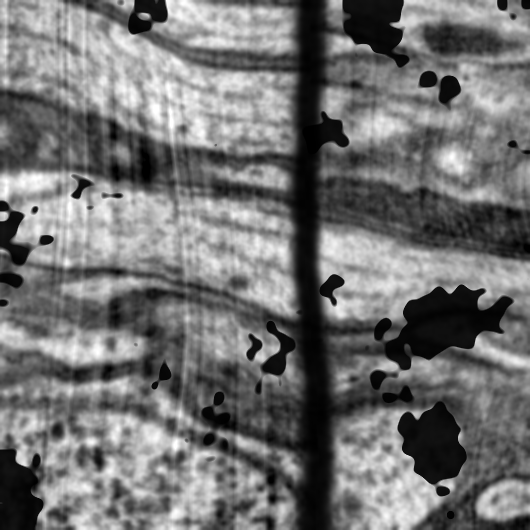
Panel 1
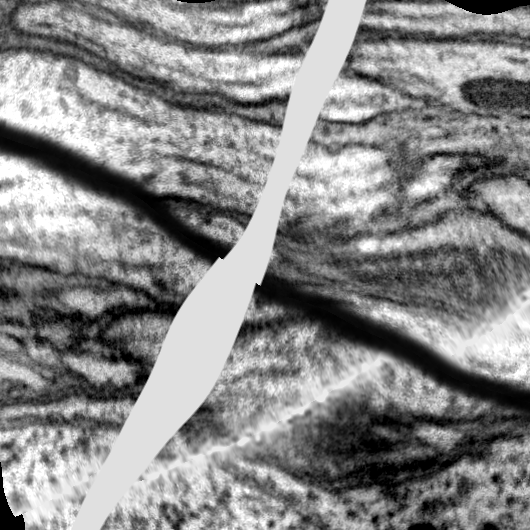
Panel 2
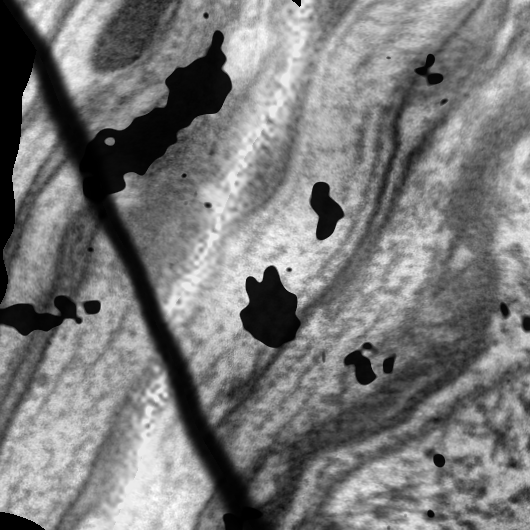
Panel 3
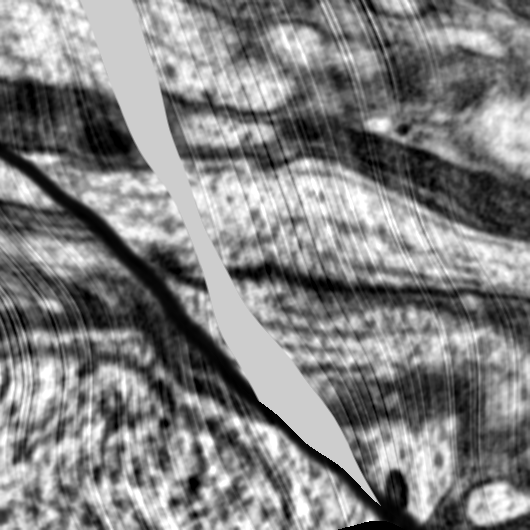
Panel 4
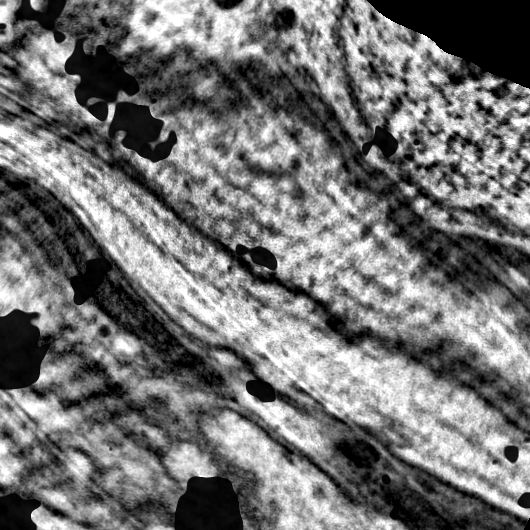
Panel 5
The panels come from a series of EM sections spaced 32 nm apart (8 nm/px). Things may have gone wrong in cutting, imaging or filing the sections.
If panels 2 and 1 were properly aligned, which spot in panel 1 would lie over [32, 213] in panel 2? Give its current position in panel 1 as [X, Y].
[49, 225]

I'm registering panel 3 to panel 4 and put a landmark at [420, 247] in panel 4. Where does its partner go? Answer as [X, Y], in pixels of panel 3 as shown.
[342, 166]

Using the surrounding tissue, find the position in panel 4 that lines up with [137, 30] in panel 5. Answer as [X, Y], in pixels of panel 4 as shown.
[444, 446]

